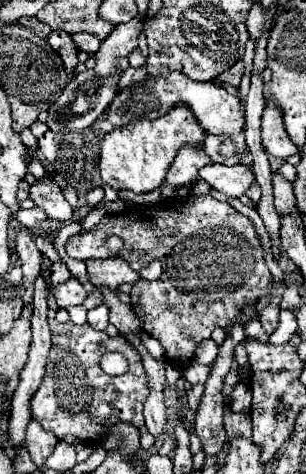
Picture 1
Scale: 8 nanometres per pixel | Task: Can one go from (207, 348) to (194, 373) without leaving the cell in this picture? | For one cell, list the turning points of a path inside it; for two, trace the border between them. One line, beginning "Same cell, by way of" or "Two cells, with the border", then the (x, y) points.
Two cells, with the border (194, 359), (196, 362), (198, 362), (198, 364), (208, 366), (212, 365)

